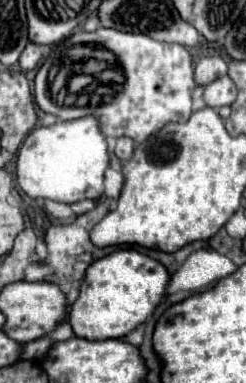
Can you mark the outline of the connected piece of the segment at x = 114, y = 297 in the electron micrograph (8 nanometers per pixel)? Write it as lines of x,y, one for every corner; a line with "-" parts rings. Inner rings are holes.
117,250
95,260
81,280
79,298
69,308
69,324
73,334
85,340
123,338
153,314
165,296
169,274
157,260
137,250

